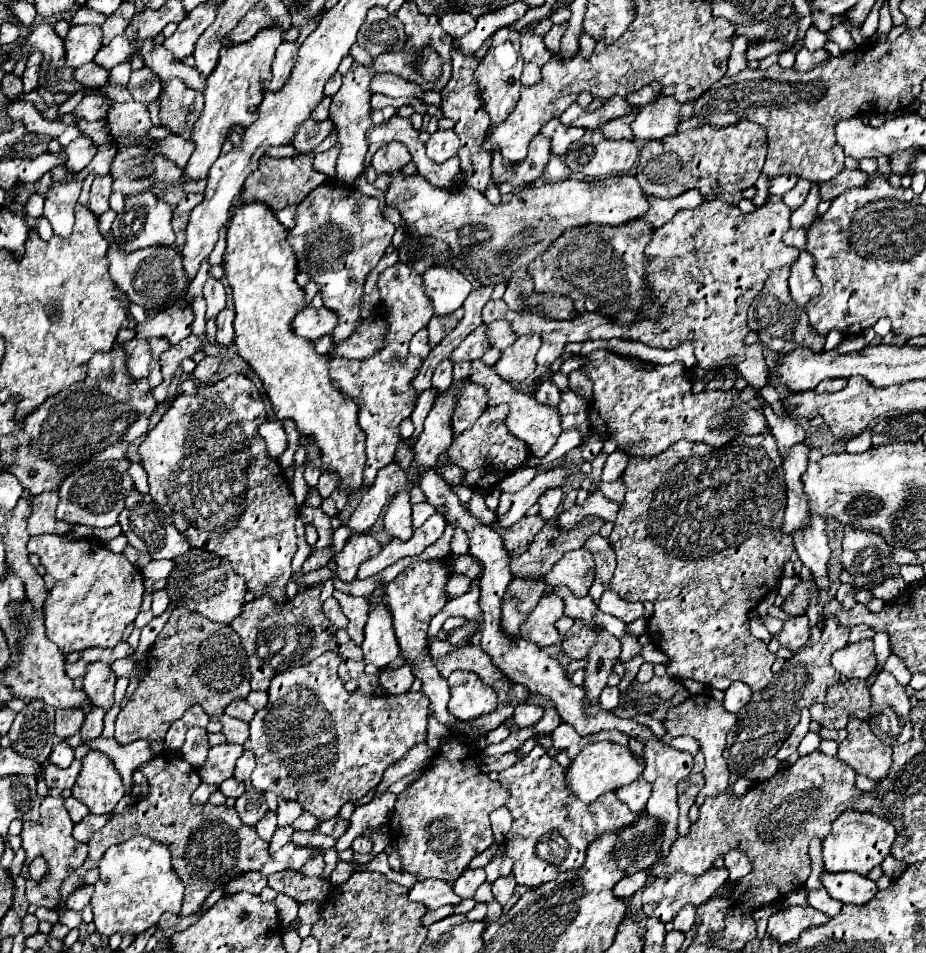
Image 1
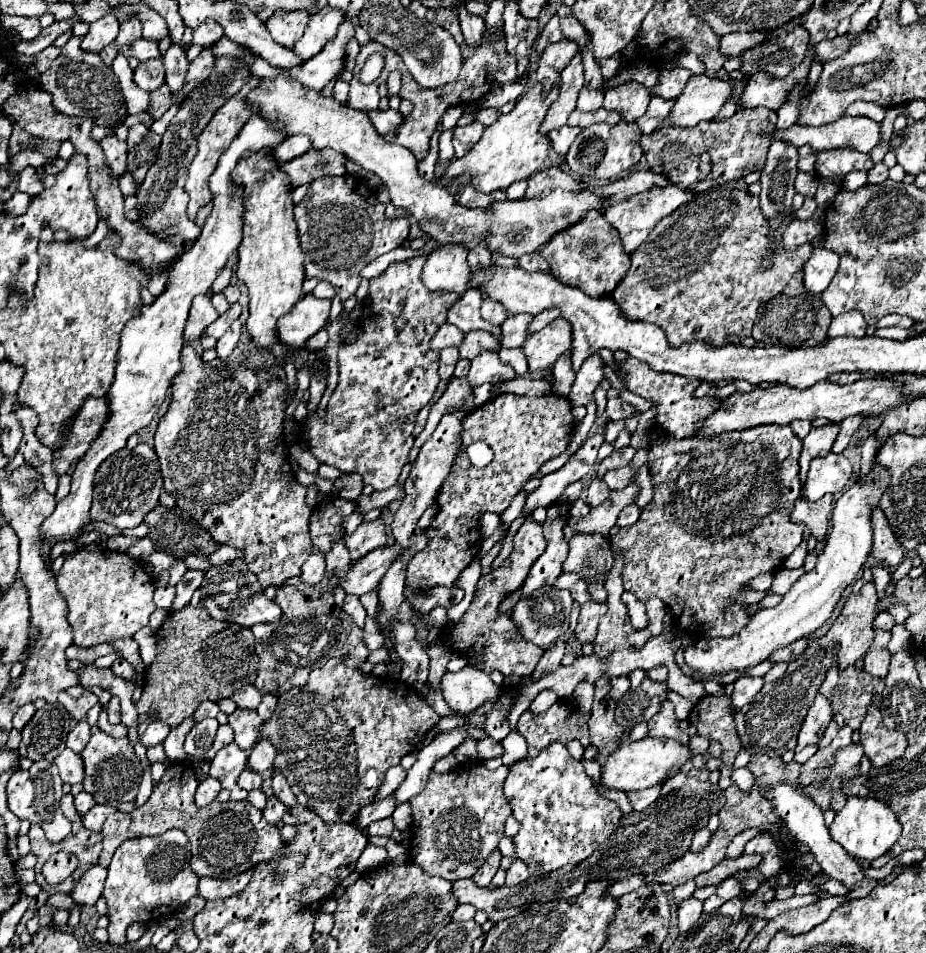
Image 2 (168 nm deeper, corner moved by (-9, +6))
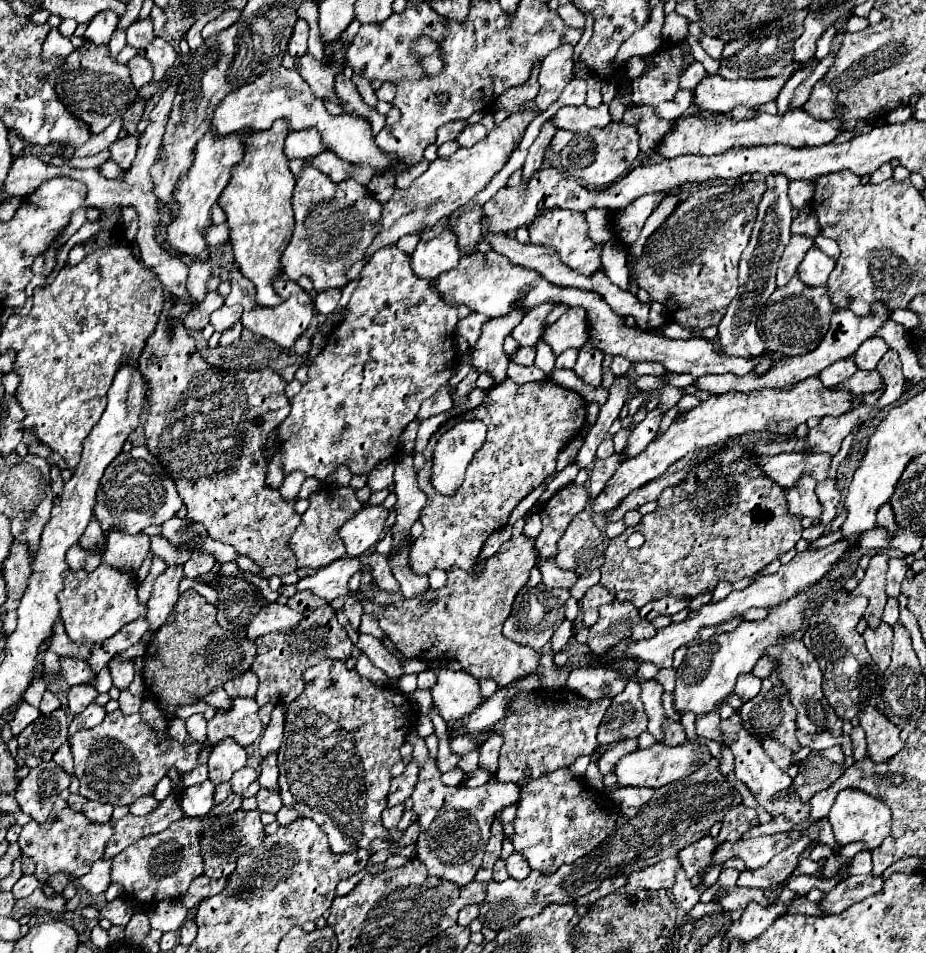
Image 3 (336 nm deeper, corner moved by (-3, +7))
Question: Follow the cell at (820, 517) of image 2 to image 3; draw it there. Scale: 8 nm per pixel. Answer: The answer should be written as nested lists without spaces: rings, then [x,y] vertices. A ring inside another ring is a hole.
[[[804,475],[798,481],[796,489],[786,491],[786,501],[788,501],[788,513],[798,515],[798,517],[810,517],[818,519],[822,515],[822,505],[814,493],[816,481],[808,475]]]

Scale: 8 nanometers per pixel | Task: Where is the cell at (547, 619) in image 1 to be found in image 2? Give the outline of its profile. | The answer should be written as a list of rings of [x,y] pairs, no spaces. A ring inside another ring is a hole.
[[[542,586],[540,590],[534,590],[530,596],[518,600],[518,604],[512,610],[512,620],[518,626],[518,632],[528,642],[534,642],[542,648],[548,648],[568,632],[570,608],[572,608],[572,596],[568,590],[558,590],[554,586],[546,586],[546,588]]]

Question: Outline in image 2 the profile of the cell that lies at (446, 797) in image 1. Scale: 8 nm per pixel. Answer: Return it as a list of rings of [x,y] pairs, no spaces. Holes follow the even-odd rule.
[[[468,764],[446,774],[432,772],[424,790],[410,798],[410,856],[426,874],[456,882],[472,878],[486,862],[504,836],[504,822],[512,814],[510,802],[502,792],[506,776],[506,766],[490,772],[480,764]]]

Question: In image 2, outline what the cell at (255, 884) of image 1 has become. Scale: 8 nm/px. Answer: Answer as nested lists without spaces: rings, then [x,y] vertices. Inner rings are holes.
[[[252,870],[238,874],[230,880],[216,880],[216,878],[200,878],[198,884],[198,896],[202,896],[204,900],[218,900],[218,898],[226,898],[232,896],[236,892],[242,892],[244,886],[250,882],[252,878]]]

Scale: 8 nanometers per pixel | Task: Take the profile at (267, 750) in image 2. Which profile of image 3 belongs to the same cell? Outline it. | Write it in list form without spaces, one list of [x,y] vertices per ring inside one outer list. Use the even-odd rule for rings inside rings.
[[[276,705],[270,717],[270,723],[264,727],[262,739],[258,743],[260,757],[268,757],[268,753],[274,753],[280,747],[282,733],[284,733],[284,707]]]

